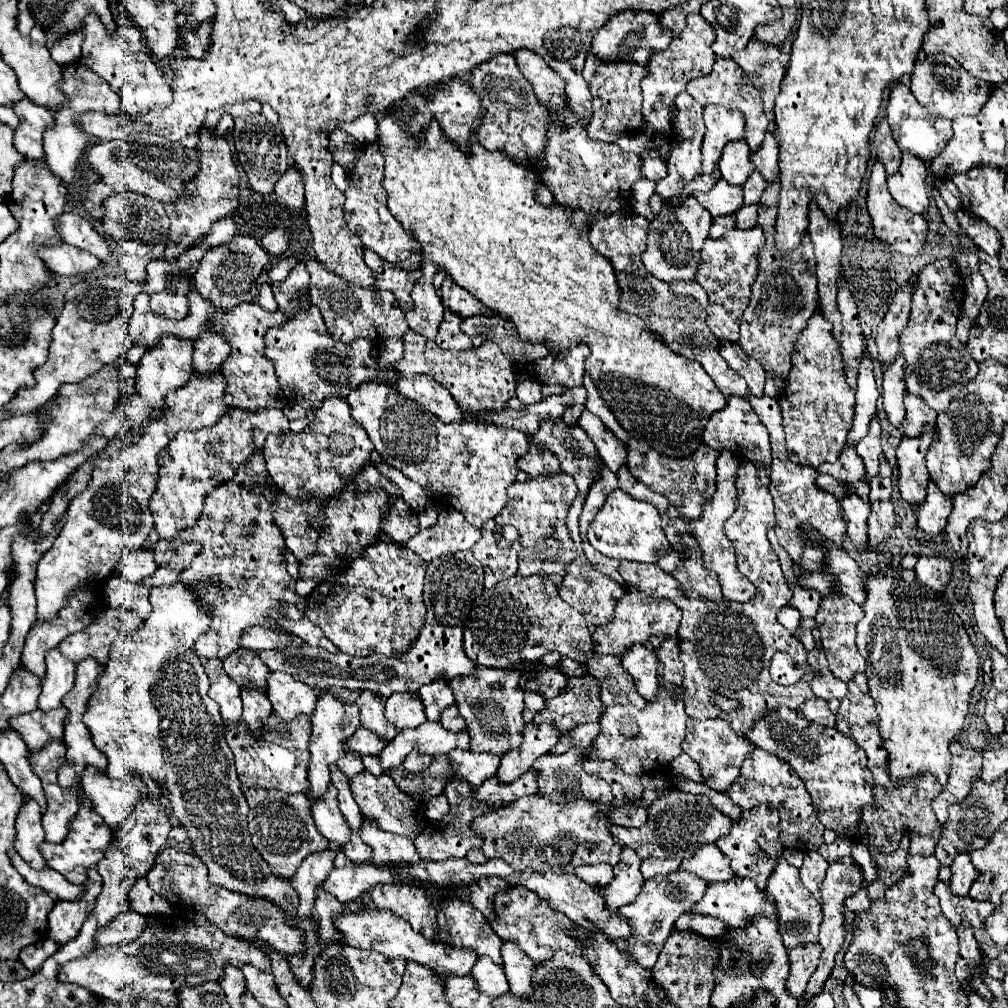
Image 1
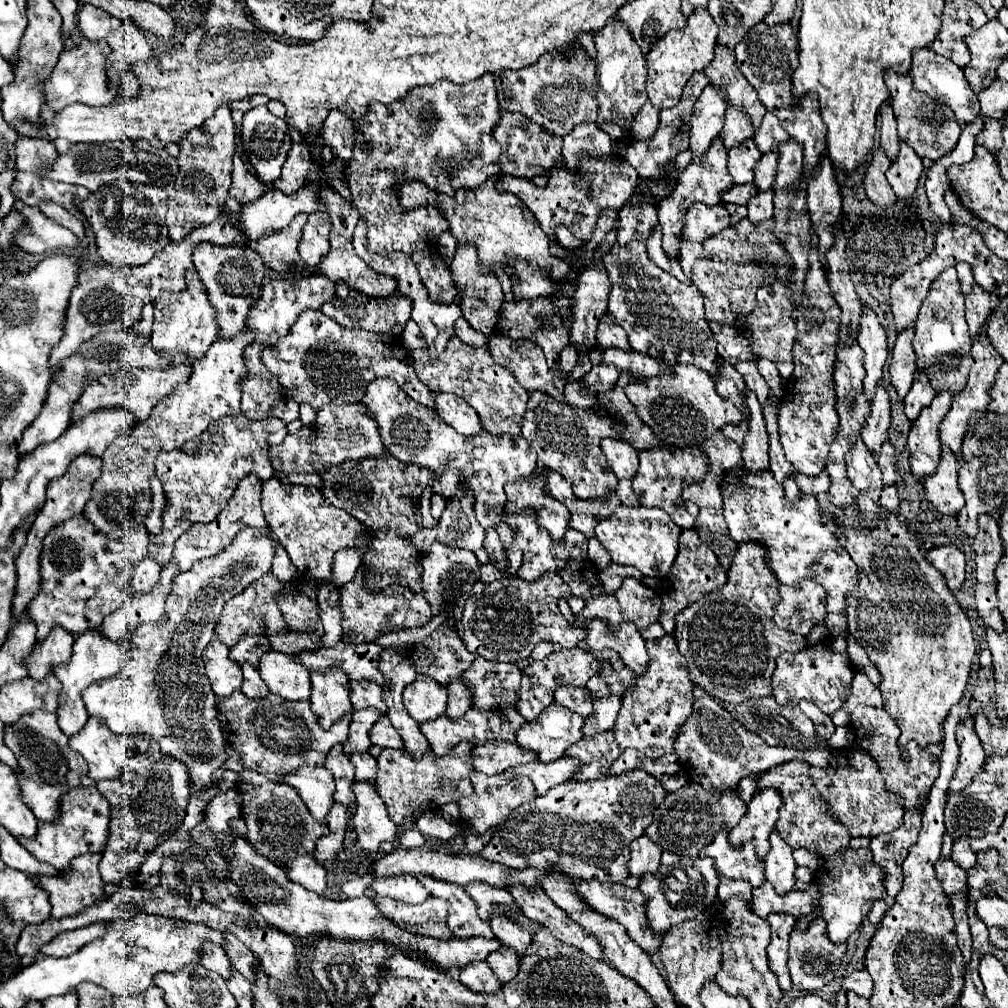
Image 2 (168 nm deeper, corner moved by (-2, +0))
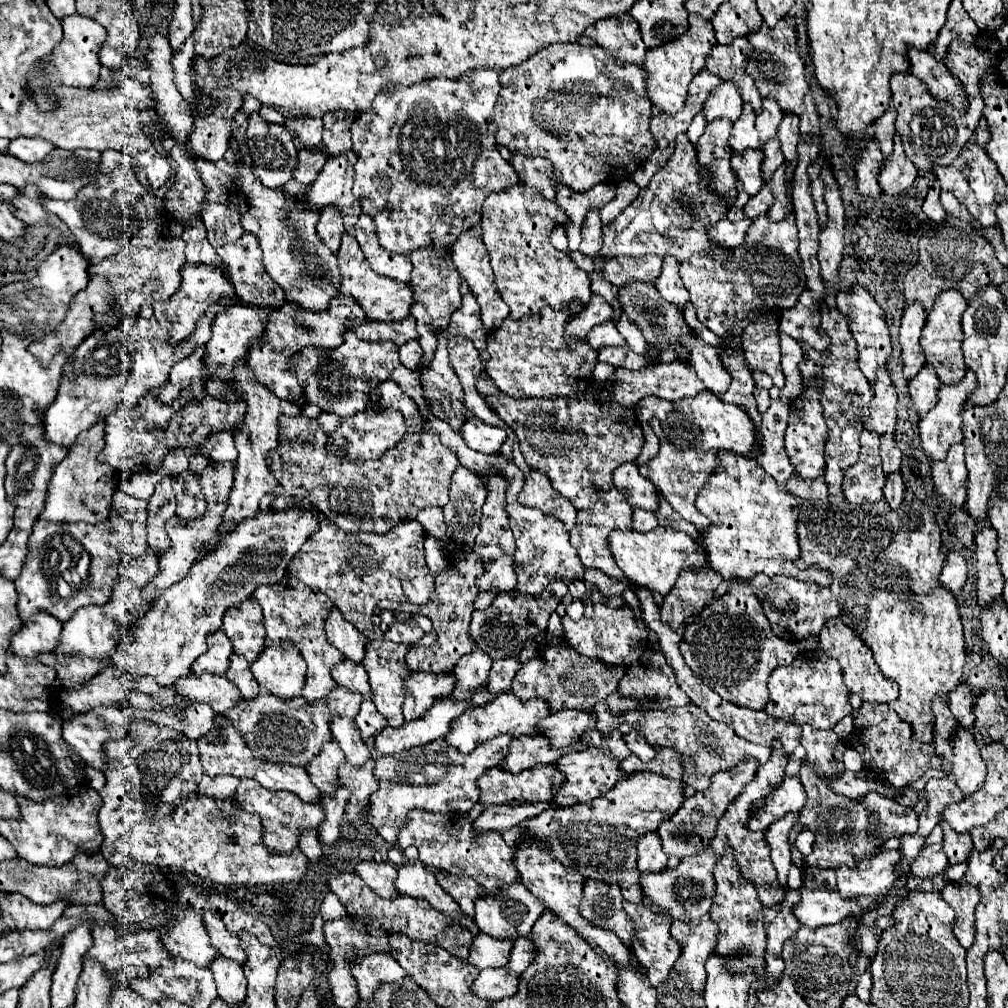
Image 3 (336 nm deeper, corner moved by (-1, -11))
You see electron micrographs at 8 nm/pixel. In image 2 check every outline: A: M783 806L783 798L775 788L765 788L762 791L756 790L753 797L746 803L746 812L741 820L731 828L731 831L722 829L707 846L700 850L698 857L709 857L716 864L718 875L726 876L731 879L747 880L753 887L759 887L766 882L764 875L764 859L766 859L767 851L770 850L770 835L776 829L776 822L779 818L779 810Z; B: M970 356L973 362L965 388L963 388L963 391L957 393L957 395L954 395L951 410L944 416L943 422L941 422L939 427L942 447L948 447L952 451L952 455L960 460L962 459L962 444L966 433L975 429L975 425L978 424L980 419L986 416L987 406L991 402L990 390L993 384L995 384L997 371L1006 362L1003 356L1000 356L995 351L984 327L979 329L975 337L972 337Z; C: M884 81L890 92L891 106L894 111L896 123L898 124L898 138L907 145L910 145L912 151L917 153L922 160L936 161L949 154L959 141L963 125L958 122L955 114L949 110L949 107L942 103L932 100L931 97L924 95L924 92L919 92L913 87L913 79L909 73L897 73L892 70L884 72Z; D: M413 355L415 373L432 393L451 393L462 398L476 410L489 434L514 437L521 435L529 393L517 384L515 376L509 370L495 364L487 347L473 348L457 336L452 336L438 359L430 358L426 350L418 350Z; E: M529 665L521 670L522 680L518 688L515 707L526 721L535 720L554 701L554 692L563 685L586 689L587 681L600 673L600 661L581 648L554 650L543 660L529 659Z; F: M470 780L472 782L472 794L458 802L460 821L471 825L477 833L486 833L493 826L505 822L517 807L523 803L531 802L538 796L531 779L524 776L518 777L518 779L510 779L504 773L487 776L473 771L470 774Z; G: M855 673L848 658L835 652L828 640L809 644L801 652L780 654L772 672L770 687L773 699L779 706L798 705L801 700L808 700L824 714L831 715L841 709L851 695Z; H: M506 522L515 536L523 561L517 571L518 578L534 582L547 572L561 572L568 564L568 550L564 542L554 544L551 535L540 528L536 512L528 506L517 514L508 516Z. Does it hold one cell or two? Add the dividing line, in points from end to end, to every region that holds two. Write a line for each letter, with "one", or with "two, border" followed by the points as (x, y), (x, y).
A: two, border (729, 831), (727, 838), (732, 846), (749, 842), (755, 853), (763, 860)
B: one
C: one
D: one
E: one
F: one
G: one
H: one

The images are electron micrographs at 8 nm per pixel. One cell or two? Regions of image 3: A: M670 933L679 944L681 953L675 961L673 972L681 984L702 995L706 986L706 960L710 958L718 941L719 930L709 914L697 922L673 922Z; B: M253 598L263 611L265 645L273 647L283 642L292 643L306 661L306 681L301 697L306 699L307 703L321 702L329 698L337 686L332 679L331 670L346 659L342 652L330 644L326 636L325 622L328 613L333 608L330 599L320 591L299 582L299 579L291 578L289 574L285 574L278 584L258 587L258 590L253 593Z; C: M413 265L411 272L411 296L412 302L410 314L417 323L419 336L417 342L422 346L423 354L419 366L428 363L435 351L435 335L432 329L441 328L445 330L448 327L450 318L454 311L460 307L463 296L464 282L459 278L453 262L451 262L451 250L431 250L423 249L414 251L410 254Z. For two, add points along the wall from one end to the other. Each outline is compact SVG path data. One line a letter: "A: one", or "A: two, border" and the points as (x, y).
A: one
B: one
C: one

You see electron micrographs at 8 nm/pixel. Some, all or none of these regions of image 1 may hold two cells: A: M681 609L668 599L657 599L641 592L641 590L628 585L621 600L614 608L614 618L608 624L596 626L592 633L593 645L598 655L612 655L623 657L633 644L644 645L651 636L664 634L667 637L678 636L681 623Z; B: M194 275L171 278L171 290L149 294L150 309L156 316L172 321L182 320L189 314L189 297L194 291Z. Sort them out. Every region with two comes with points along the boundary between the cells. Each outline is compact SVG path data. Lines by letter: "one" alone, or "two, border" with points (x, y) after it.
A: one
B: one

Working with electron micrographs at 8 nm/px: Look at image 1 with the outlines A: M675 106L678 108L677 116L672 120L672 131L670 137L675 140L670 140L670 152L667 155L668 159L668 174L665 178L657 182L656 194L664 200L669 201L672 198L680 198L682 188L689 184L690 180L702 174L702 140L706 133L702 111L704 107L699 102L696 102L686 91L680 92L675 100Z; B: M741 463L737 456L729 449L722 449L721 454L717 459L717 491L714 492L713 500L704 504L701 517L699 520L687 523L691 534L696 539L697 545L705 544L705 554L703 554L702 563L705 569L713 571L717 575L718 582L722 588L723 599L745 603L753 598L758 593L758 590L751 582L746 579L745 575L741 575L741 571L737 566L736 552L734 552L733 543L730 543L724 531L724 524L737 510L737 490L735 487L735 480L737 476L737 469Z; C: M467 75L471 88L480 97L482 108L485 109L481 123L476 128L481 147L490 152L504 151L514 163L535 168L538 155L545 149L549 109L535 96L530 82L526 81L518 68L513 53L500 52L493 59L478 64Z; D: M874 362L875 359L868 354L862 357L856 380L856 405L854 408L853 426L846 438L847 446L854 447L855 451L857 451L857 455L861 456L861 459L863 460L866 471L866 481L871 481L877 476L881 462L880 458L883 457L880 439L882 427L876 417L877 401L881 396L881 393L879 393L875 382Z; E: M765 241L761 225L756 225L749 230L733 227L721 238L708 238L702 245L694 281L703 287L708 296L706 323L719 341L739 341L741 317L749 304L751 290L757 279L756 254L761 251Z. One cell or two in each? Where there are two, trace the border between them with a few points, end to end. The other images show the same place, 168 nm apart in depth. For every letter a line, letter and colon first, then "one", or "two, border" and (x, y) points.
A: one
B: one
C: one
D: two, border (875, 417), (869, 422), (866, 434), (854, 447)
E: one

